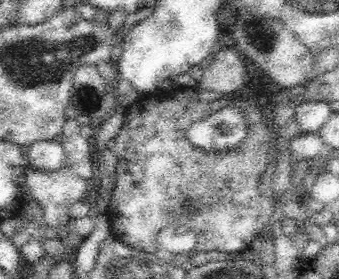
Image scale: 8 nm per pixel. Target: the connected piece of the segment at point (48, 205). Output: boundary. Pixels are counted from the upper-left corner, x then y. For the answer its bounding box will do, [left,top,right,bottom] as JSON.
[23,164,87,225]

